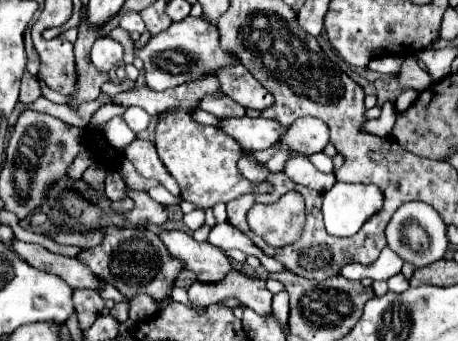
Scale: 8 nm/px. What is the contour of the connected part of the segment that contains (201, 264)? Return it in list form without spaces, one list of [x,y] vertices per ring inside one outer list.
[[[162,231],[160,239],[174,257],[184,261],[186,267],[196,273],[196,279],[202,283],[218,283],[234,271],[234,265],[224,251],[206,241],[198,243],[182,231]]]

